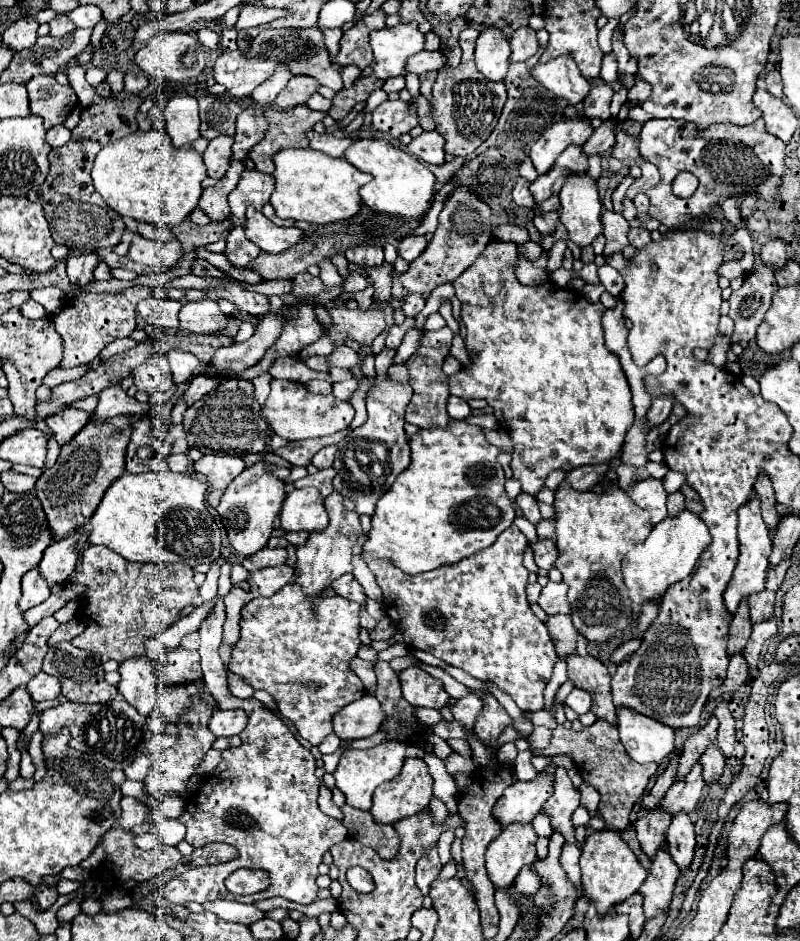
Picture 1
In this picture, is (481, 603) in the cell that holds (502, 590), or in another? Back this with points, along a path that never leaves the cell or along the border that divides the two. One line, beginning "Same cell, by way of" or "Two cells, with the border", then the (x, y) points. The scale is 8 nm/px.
Same cell, by way of (500, 587)

